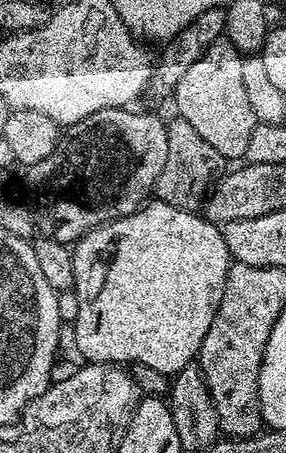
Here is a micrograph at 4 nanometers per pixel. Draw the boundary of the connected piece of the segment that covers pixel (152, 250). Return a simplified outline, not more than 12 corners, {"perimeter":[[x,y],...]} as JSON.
{"perimeter":[[156,199],[75,241],[85,360],[198,357],[233,263]]}

